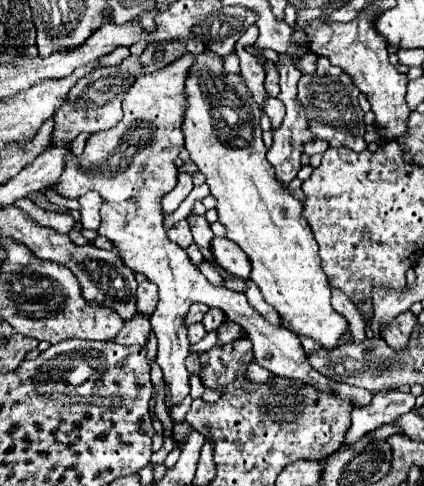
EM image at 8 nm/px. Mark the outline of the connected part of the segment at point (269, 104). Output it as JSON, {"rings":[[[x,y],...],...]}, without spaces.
{"rings":[[[266,98],[266,100],[264,100],[262,110],[264,110],[266,116],[270,116],[270,120],[272,120],[272,130],[276,130],[276,128],[280,126],[282,108],[284,108],[284,106],[282,106],[282,102],[280,102],[278,98]]]}

